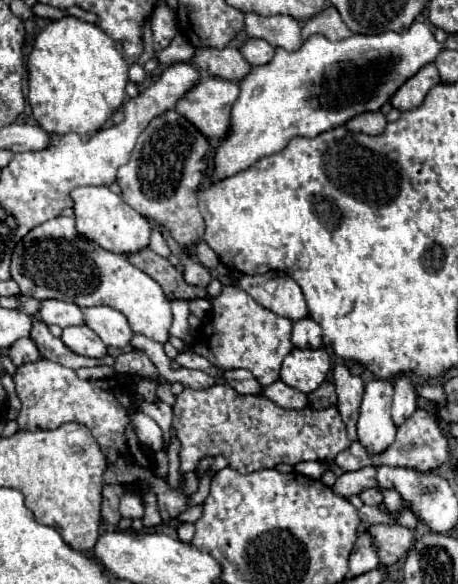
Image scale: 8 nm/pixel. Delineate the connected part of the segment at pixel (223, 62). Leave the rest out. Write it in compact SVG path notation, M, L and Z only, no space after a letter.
M199 47L195 49L193 55L193 63L207 71L209 75L227 79L227 81L237 81L241 77L245 77L251 69L251 65L243 59L239 49L231 49L231 47L223 47L223 49L215 49L215 47Z

